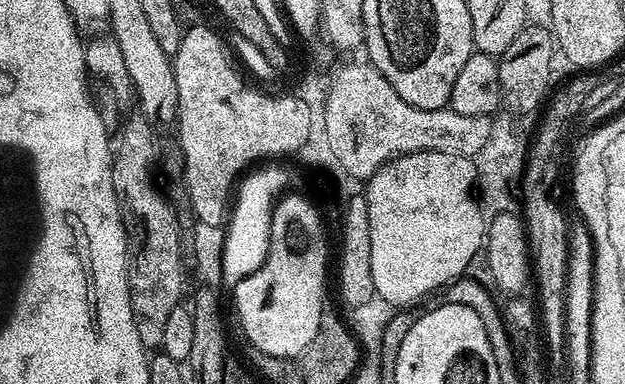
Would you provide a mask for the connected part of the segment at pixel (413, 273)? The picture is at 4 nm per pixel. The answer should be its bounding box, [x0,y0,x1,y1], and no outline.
[366,151,486,309]

